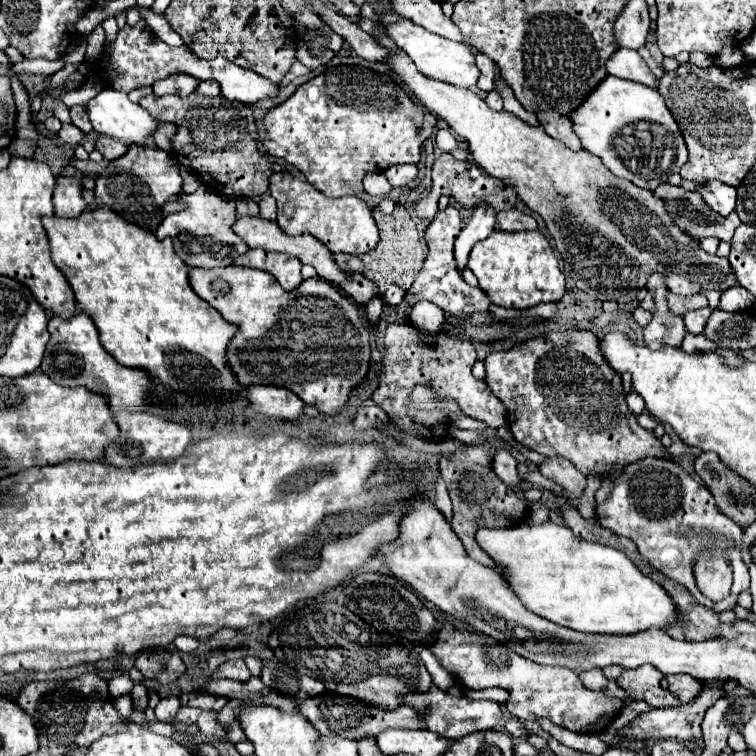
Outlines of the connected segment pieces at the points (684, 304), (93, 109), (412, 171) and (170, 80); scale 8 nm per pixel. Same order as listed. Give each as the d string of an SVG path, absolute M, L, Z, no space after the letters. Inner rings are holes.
M668 294L668 306L672 308L672 312L676 312L676 316L684 316L686 312L692 312L692 310L698 310L698 308L706 308L708 300L702 294L698 294L698 296Z
M106 88L96 98L92 98L86 104L86 112L88 112L88 118L90 118L90 122L98 134L116 138L124 144L144 144L154 134L156 126L160 124L140 104L132 104L128 100L128 94L116 92L114 88Z
M400 164L400 166L392 166L392 168L384 170L384 176L390 180L392 186L404 188L410 182L414 182L414 178L418 176L418 168L412 164Z
M172 74L168 78L162 78L154 82L154 94L156 96L166 96L166 94L176 94L176 96L190 96L198 86L198 80L188 74Z

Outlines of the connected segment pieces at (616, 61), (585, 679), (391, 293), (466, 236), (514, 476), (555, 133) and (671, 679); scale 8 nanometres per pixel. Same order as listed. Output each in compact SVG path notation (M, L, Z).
M618 48L606 64L608 74L622 78L622 80L630 80L630 82L640 82L644 86L654 86L656 78L650 72L648 64L642 60L642 56L636 50L628 50L628 48Z
M588 670L588 672L582 672L582 674L578 674L578 678L580 678L580 682L586 686L586 688L590 688L590 690L608 690L608 686L610 686L610 680L602 674L602 670Z
M390 286L390 288L384 292L384 300L386 300L390 306L398 306L398 304L404 300L404 294L406 294L404 288L400 288L400 286Z
M482 204L482 206L478 206L474 210L470 222L462 228L462 232L460 232L460 236L456 238L456 244L454 244L456 268L460 272L466 268L466 262L468 262L472 246L478 240L484 240L494 230L494 224L496 224L496 212L490 206Z
M498 450L492 458L492 468L498 474L498 478L506 484L506 486L518 486L520 478L518 478L518 470L516 470L516 460L510 452L506 450Z
M538 110L536 116L538 116L538 122L544 126L544 130L548 132L548 136L560 140L572 150L580 150L580 138L574 134L570 118L556 116L556 112L542 112L542 110Z
M674 674L674 676L664 676L662 688L674 692L682 704L688 704L700 694L702 684L698 680L692 680L692 676L688 674Z

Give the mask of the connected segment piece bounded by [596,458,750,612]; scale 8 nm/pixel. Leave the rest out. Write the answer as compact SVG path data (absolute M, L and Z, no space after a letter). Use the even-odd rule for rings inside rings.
M646 458L626 466L624 472L614 480L612 496L596 506L596 516L604 528L610 528L618 536L634 540L638 552L652 568L656 568L670 580L684 584L698 604L712 608L714 612L732 610L736 606L738 594L746 590L750 584L748 568L740 558L740 550L728 548L728 560L734 570L734 584L728 598L724 598L722 602L712 602L706 596L702 596L700 590L696 588L694 564L696 552L700 552L698 532L708 528L708 532L716 532L718 536L724 536L724 540L728 542L738 542L742 538L742 528L716 508L716 502L708 492L708 488L706 486L700 488L700 484L692 480L678 462Z

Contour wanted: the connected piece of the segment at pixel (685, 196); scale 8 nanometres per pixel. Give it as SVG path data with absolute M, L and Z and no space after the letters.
M664 182L654 190L654 194L666 202L666 208L672 214L676 226L680 226L680 230L696 240L702 240L706 236L732 240L734 230L742 224L736 212L732 212L728 218L722 218L716 216L716 212L704 208L704 200L698 192L688 192L680 186Z

